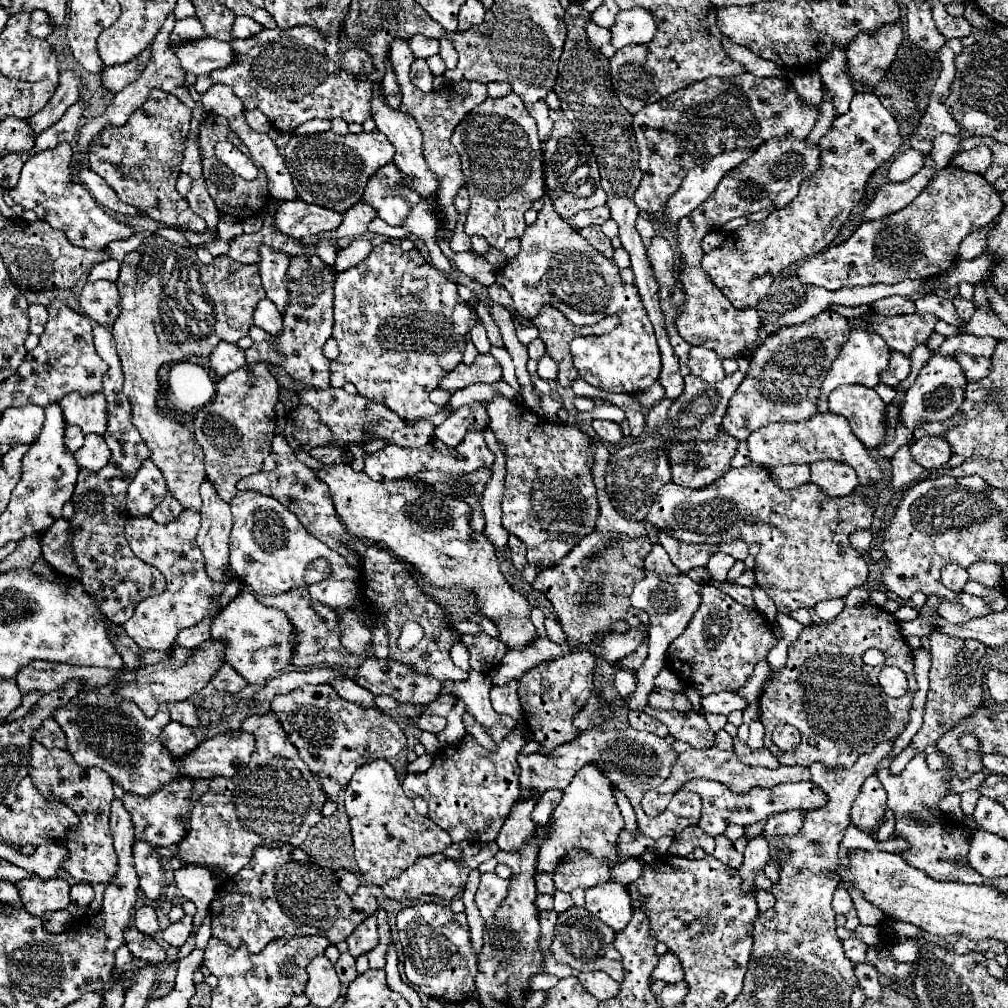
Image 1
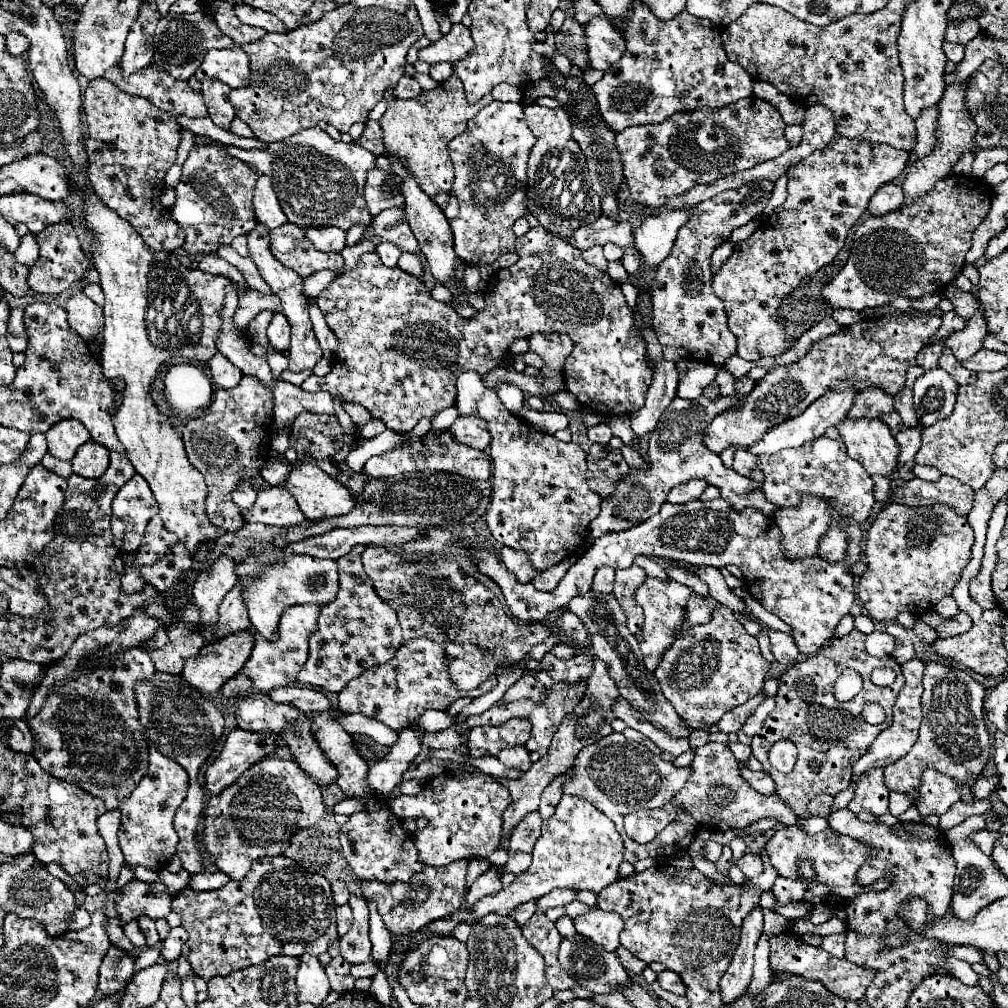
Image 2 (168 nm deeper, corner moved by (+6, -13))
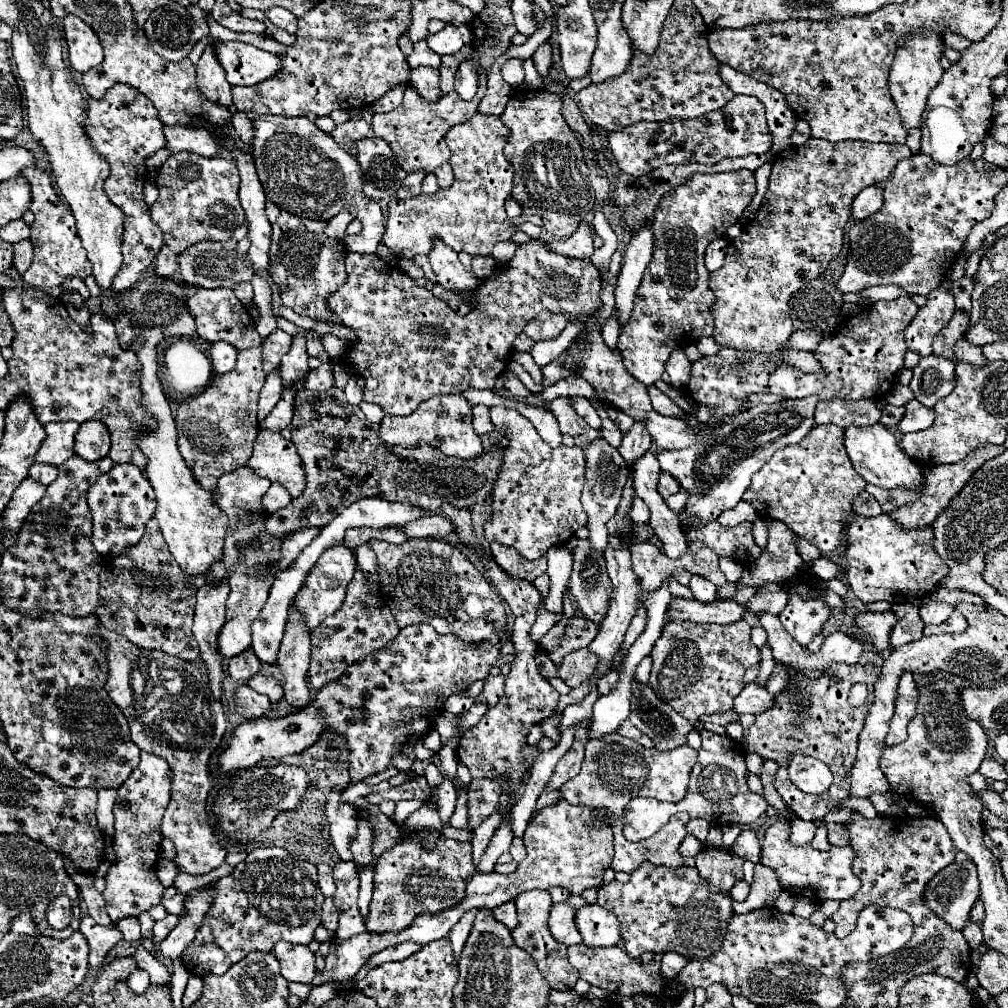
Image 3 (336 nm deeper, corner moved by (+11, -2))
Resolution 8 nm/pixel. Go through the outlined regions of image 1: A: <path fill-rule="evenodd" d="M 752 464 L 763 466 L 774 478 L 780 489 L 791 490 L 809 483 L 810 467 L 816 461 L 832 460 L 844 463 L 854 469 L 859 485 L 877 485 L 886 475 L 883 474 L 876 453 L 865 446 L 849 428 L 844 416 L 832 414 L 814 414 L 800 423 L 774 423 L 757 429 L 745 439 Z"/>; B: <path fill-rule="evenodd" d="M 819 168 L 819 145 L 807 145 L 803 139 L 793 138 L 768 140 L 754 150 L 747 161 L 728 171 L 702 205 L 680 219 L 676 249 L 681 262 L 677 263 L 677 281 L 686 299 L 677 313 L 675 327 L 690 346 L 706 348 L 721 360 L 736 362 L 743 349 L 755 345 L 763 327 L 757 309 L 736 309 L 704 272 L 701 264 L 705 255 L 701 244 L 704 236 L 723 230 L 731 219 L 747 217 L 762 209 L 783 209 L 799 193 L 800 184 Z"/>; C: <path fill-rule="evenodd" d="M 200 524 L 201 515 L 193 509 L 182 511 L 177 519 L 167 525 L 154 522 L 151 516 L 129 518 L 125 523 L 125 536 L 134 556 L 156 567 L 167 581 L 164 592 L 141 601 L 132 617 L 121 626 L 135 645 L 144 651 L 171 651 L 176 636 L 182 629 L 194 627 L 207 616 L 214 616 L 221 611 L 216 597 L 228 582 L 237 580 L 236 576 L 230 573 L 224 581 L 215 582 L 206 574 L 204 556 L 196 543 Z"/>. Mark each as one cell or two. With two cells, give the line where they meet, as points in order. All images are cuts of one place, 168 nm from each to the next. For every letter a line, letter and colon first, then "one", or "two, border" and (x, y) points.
A: two, border (808, 465), (791, 463), (779, 465), (765, 464), (763, 466)
B: one
C: one

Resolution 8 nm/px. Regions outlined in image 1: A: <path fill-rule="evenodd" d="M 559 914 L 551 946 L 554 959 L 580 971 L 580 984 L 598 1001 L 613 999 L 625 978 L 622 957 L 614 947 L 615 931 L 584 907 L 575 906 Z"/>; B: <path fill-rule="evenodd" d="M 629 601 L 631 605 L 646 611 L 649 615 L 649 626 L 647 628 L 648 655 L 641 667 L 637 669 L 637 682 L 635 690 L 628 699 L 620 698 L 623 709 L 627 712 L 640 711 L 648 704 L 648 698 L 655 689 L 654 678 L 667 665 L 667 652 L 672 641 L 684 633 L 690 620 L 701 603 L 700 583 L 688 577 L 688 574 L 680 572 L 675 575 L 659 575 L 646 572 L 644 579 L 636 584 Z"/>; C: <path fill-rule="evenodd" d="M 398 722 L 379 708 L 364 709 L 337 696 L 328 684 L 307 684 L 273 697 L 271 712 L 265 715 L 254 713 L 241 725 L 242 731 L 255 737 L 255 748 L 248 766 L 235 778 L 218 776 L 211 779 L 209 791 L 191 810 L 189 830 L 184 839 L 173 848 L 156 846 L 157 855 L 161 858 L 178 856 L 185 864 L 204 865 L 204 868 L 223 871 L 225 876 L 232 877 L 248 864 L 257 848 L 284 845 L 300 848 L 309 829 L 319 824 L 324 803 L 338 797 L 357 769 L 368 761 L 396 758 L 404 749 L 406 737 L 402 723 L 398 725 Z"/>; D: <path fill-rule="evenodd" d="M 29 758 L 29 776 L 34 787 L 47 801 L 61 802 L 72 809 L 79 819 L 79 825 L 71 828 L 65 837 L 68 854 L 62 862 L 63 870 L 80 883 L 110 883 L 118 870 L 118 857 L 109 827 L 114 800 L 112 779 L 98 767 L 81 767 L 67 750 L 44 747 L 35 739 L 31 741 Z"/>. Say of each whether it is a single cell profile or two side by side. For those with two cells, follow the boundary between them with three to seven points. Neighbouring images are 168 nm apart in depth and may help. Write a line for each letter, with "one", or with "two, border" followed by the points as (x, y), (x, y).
A: two, border (580, 972), (601, 970), (620, 984)
B: one
C: two, border (271, 711), (300, 758), (319, 778), (320, 788), (329, 799)
D: one

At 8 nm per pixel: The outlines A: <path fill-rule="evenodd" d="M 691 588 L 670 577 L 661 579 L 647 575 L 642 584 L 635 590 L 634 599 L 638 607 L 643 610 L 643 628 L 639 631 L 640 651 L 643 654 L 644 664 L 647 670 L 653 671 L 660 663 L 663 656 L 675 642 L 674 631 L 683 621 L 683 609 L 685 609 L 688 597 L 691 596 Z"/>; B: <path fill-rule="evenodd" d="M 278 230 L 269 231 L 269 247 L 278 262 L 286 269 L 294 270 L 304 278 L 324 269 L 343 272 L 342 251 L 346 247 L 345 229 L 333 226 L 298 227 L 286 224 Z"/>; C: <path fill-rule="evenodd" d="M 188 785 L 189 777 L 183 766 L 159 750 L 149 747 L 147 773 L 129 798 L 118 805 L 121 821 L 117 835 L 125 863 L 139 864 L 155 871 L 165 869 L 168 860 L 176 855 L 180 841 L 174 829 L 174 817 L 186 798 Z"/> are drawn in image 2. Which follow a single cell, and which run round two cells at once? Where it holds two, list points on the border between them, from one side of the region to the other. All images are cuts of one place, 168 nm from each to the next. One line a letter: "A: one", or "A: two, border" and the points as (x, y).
A: one
B: two, border (301, 227), (303, 235), (316, 248), (322, 251), (337, 251), (341, 253)
C: one

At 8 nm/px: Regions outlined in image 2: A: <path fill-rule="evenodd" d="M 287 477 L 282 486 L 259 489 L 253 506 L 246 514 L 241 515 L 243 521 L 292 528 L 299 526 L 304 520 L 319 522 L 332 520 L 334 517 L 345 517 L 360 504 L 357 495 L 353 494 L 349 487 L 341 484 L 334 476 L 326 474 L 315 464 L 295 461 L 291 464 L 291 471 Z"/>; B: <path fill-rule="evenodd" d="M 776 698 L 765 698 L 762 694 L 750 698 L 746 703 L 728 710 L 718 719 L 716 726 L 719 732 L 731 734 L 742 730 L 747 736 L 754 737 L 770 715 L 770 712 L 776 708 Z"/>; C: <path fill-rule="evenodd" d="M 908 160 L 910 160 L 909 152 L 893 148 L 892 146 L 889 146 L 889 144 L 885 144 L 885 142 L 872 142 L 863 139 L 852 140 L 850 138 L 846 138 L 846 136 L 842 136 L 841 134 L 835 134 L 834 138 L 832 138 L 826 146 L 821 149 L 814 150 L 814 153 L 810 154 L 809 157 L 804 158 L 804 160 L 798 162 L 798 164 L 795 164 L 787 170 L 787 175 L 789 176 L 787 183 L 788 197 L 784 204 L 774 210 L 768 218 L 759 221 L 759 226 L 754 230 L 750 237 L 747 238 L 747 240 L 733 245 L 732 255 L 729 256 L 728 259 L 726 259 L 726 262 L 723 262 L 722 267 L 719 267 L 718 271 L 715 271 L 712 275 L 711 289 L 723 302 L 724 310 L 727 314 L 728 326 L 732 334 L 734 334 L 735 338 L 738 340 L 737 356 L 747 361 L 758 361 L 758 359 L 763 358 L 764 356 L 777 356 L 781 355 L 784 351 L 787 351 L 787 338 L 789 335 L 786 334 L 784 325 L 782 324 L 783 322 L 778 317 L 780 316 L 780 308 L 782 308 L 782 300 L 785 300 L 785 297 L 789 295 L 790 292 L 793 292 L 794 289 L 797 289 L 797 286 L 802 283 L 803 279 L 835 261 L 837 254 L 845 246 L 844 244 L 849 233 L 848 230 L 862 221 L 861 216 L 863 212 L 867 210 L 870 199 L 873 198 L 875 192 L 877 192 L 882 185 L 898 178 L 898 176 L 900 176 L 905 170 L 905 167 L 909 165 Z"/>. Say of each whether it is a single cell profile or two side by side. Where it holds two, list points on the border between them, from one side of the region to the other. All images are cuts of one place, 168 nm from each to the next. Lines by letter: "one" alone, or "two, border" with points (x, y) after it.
A: two, border (282, 486), (291, 493), (307, 519)
B: two, border (765, 699), (746, 718), (739, 727), (741, 729)
C: one

